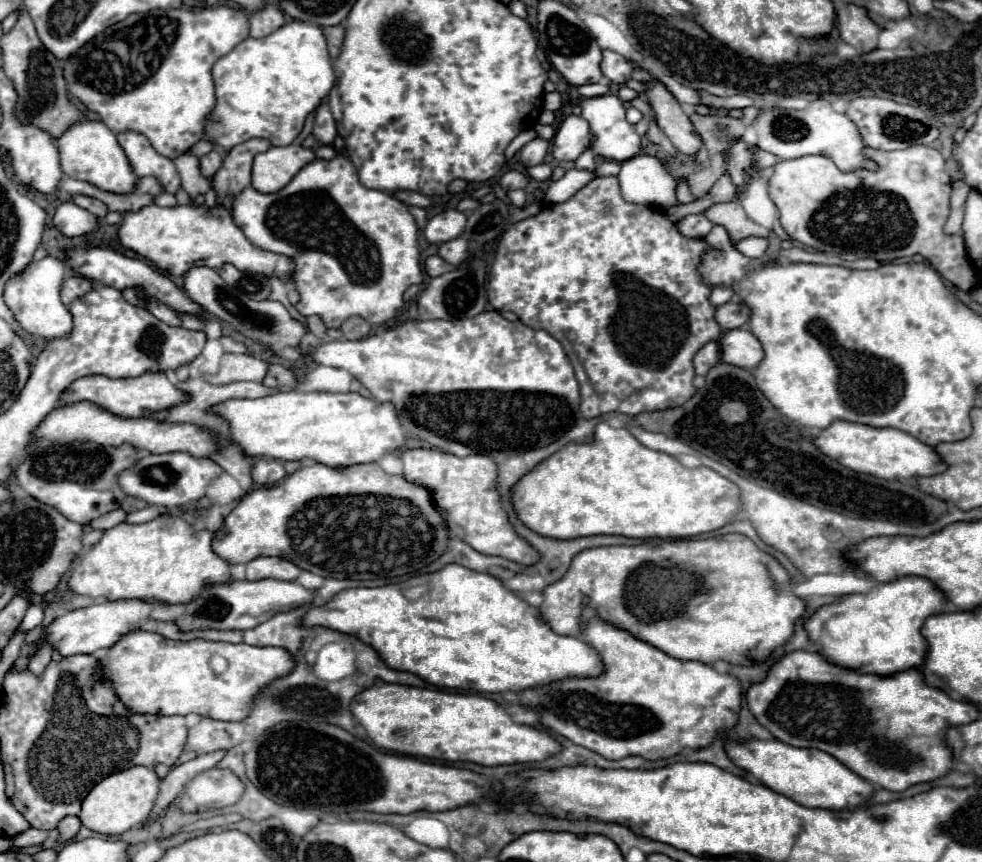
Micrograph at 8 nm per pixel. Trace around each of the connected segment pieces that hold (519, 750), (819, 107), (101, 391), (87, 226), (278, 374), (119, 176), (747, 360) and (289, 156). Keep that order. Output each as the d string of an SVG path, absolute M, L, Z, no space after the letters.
M377 683L354 697L352 713L364 725L374 745L412 757L428 757L428 759L450 761L450 763L464 761L464 763L478 763L484 767L496 767L496 765L514 765L514 763L540 763L550 755L562 751L562 745L550 733L530 725L516 723L496 701L486 699L482 695L452 693L442 689L420 689L420 687L394 683Z
M816 99L806 109L762 109L754 119L754 129L758 133L756 145L764 151L774 153L778 159L798 159L804 155L824 155L836 163L842 171L854 171L860 167L876 169L876 163L862 155L864 143L858 135L858 127L830 107L830 101Z
M156 371L156 373L146 373L140 377L128 377L128 379L110 379L106 375L88 375L82 379L76 379L66 395L60 399L62 405L68 403L76 403L76 401L92 401L104 409L108 409L114 415L120 417L142 417L142 415L150 415L156 411L166 411L170 407L176 407L178 403L184 403L188 399L188 395L184 391L180 391L174 383L170 383L170 379L166 377L164 371Z
M72 201L62 203L56 209L54 215L54 225L68 237L76 237L76 235L86 235L90 231L94 231L98 227L98 217L92 215L90 211L74 205Z
M272 363L272 365L268 365L264 385L272 387L272 389L278 389L278 391L284 391L284 389L296 387L296 379L294 379L294 375L292 375L292 371L288 367Z
M82 121L72 125L58 141L60 165L68 177L92 183L94 187L110 193L130 193L134 191L138 177L130 171L130 161L122 151L116 135L102 121Z
M750 329L726 331L720 339L722 361L752 371L762 361L762 345Z
M296 143L286 147L270 147L268 151L254 157L252 187L260 193L276 193L314 159L316 155L312 149L304 149Z

